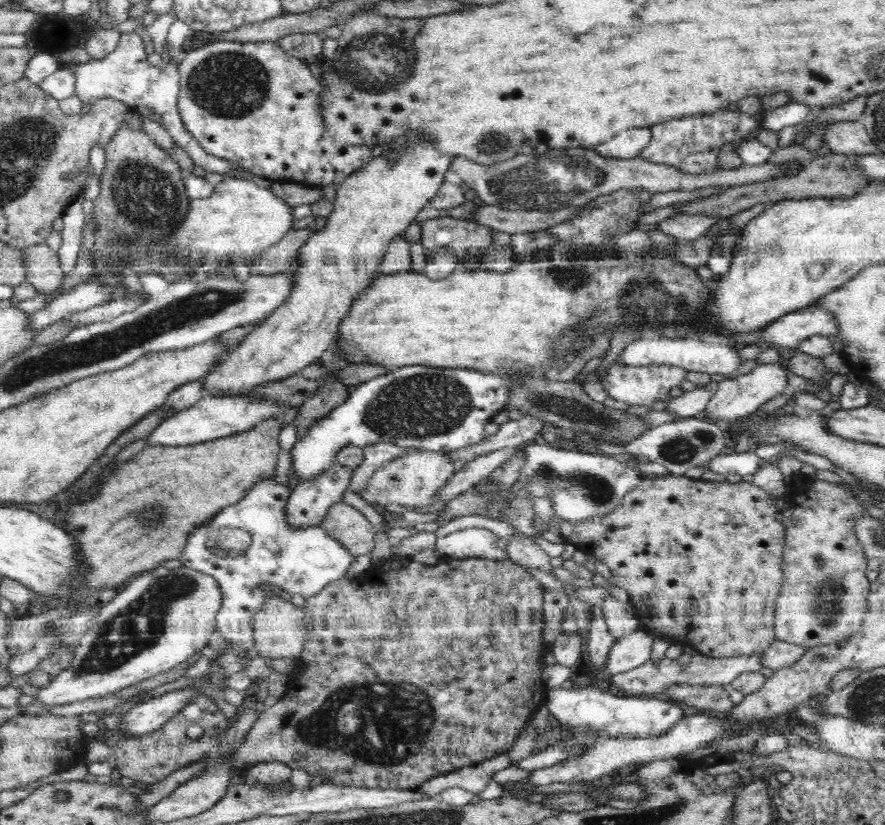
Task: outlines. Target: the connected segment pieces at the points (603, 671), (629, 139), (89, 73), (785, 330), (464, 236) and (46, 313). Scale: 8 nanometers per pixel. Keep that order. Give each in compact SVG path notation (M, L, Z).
M599 605L590 606L592 621L589 623L589 638L587 651L591 664L591 677L596 686L609 686L612 674L606 669L606 660L609 658L610 648L615 643L615 638L610 634L608 625Z
M634 128L630 130L622 130L616 137L610 141L593 146L595 151L606 158L620 158L628 160L635 158L639 152L651 140L651 130L648 128Z
M134 32L121 33L119 45L114 52L110 52L108 56L104 56L100 60L90 59L84 64L76 64L71 69L76 78L74 95L80 97L84 104L102 97L110 97L127 104L129 108L140 115L160 122L174 141L178 143L178 146L181 146L187 152L195 166L200 165L200 168L203 168L206 172L216 172L223 177L230 177L232 172L235 176L236 172L242 170L240 166L230 160L208 154L183 125L177 107L177 98L180 94L180 77L177 67L179 61L180 59L170 63L166 60L163 65L153 66L142 53L140 35Z
M814 308L784 314L765 328L750 342L756 342L762 351L770 348L769 345L794 349L810 336L834 336L839 330L838 321L830 311Z
M450 216L428 219L421 224L420 242L428 254L438 247L450 247L464 256L474 256L492 244L490 229L472 220Z
M83 281L71 288L70 292L55 294L43 309L29 313L29 328L41 331L69 314L102 305L108 293L109 286Z

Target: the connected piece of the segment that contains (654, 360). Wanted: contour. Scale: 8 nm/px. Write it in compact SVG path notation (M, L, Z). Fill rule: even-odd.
M644 336L626 346L617 360L622 366L668 365L689 372L706 373L709 375L717 374L727 377L737 372L739 366L743 364L740 361L738 351L736 348L732 348L730 344L708 336L702 338L678 338L678 340L655 336L646 338Z

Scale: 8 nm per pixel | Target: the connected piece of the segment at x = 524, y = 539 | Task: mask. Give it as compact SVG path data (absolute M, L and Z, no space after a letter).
M521 531L509 538L505 551L508 558L518 565L528 568L540 568L549 574L554 567L550 565L550 557L540 549L536 541Z

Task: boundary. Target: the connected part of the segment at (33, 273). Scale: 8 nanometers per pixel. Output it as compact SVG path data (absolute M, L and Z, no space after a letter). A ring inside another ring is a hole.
M45 243L22 249L24 249L22 255L24 255L26 282L30 282L39 293L51 294L58 290L64 278L59 251L50 249Z

